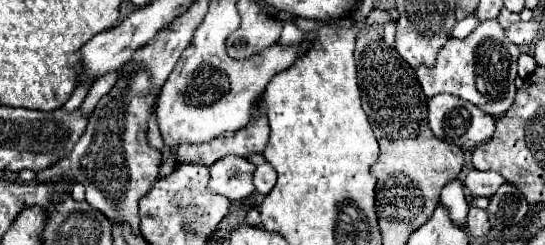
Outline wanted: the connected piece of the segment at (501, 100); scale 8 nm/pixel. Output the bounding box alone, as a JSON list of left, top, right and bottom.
[414,19,520,119]

